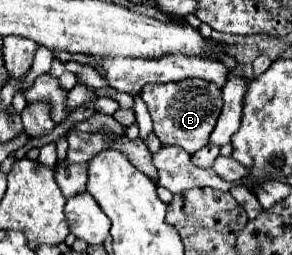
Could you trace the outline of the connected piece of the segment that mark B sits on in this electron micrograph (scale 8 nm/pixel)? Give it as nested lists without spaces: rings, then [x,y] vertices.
[[[183,79],[177,83],[163,85],[147,85],[141,91],[141,99],[145,101],[149,115],[153,119],[153,131],[163,145],[175,145],[185,149],[189,155],[199,151],[209,143],[209,135],[217,123],[219,111],[223,107],[221,89],[203,79]]]

